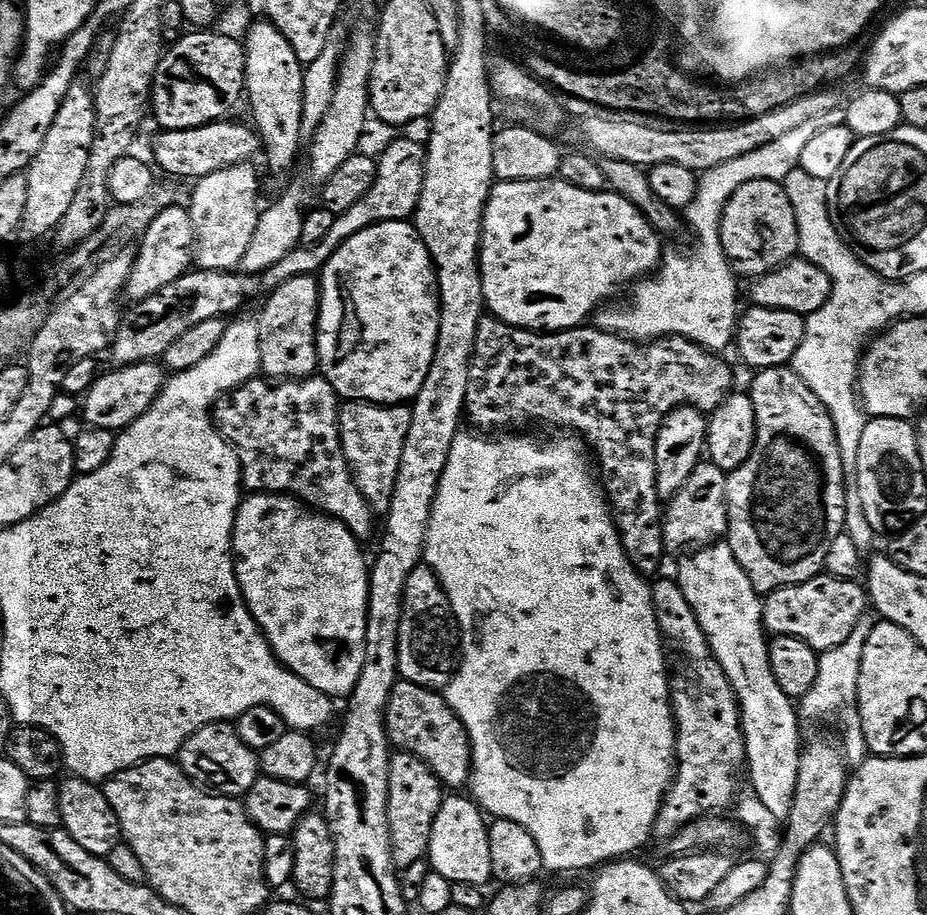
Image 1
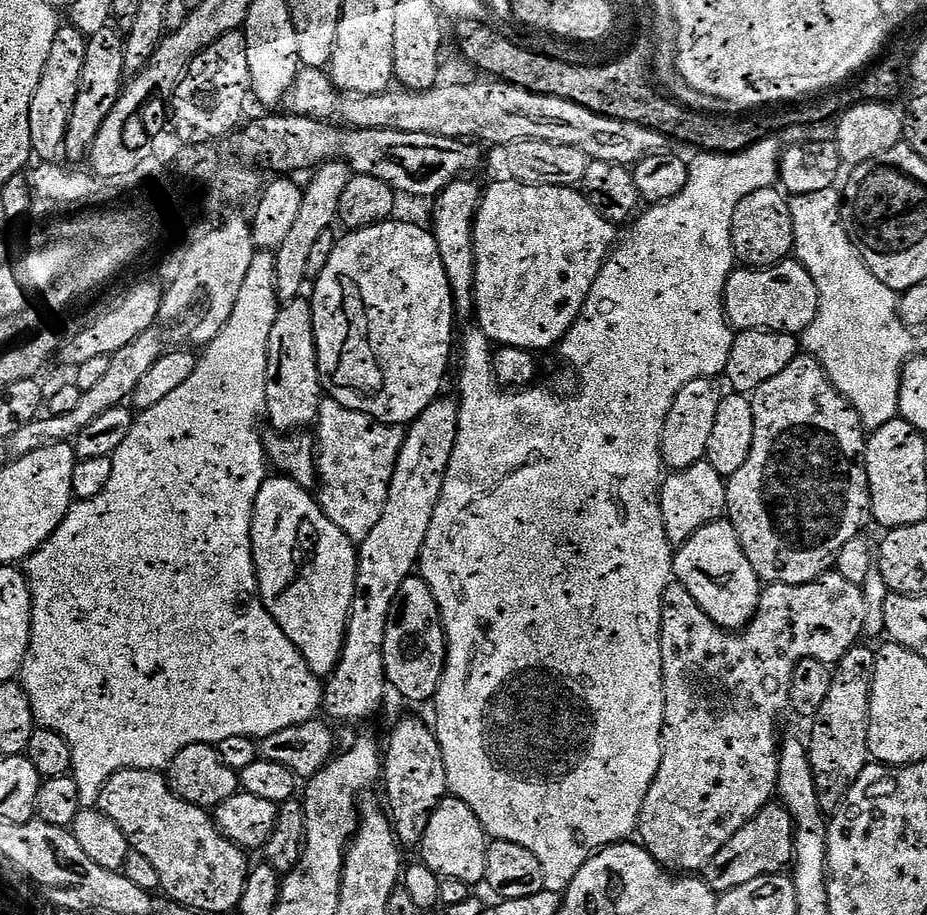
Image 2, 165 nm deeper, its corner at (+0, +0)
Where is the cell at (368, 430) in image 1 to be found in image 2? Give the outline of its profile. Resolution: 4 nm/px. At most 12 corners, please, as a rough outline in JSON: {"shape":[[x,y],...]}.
{"shape":[[331,398],[318,503],[354,542],[382,518],[405,429]]}

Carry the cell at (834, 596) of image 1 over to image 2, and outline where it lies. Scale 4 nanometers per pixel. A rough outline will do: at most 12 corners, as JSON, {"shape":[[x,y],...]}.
{"shape":[[770,584],[729,634],[662,598],[664,739],[639,843],[703,870],[776,796],[803,660],[861,585]]}

